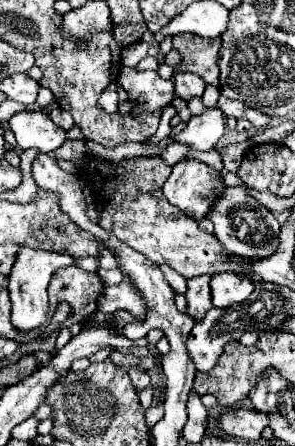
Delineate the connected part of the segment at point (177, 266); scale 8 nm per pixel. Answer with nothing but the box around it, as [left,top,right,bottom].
[83,157,263,285]

